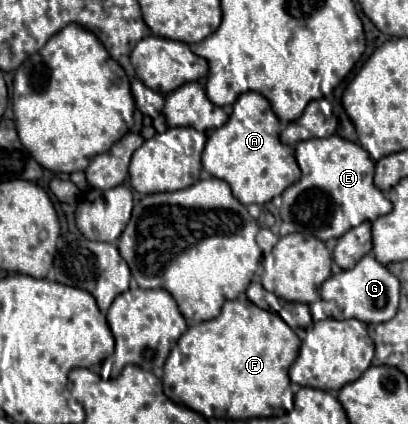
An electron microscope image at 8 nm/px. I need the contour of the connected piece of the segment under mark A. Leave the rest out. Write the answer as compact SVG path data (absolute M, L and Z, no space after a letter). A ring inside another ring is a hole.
M244 92L234 102L230 120L222 128L212 130L212 134L208 136L204 152L202 152L202 166L212 176L228 182L228 186L232 188L232 194L244 206L248 206L248 204L262 206L262 204L270 202L274 196L280 196L290 184L294 184L300 178L300 168L296 164L294 150L290 146L278 142L278 132L280 132L280 122L276 118L276 114L272 112L268 100L264 100L264 96L260 96L258 92Z

